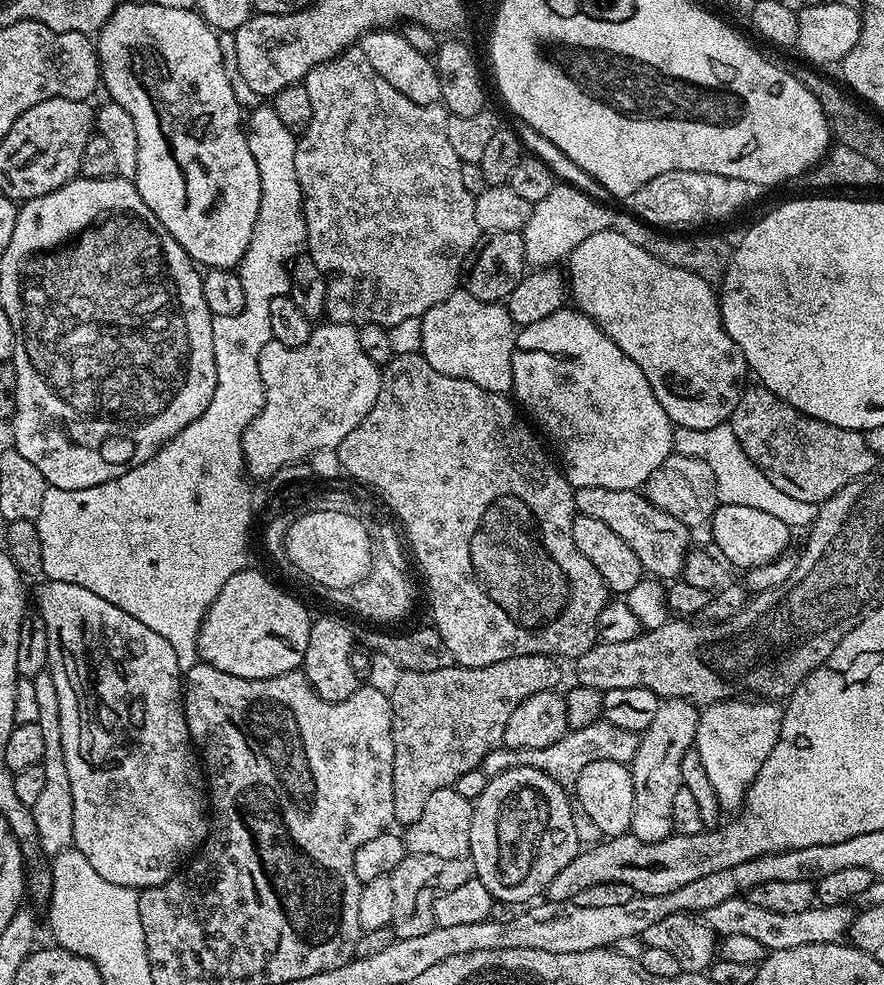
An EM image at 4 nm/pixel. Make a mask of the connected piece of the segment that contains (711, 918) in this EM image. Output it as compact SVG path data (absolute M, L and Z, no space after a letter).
M743 895L730 898L726 902L718 902L718 906L710 906L710 910L702 913L705 924L712 927L717 937L730 934L743 934L762 942L768 952L790 950L794 946L818 946L819 944L839 944L849 935L854 919L854 912L847 903L838 906L813 906L800 911L799 914L777 914L774 910L766 910L762 906L754 906Z

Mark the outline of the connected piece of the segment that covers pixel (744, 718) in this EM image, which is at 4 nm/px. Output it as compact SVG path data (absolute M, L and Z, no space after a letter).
M752 698L723 700L701 711L694 747L702 754L702 766L714 785L714 794L718 794L721 809L736 810L743 805L748 787L778 742L783 717L784 709L779 703L757 702Z

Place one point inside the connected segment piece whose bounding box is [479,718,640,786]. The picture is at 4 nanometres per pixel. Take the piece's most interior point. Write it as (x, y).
(565, 758)

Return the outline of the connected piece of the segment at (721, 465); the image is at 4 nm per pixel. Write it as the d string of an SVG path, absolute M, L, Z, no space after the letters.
M731 423L719 424L710 430L690 430L676 428L672 433L673 449L681 456L698 458L714 470L716 479L716 498L720 504L745 504L754 506L754 510L766 510L766 514L774 514L774 518L782 518L789 529L807 529L816 518L817 505L810 502L798 502L798 498L790 498L790 494L782 494L758 466L742 450L738 438L734 436Z

